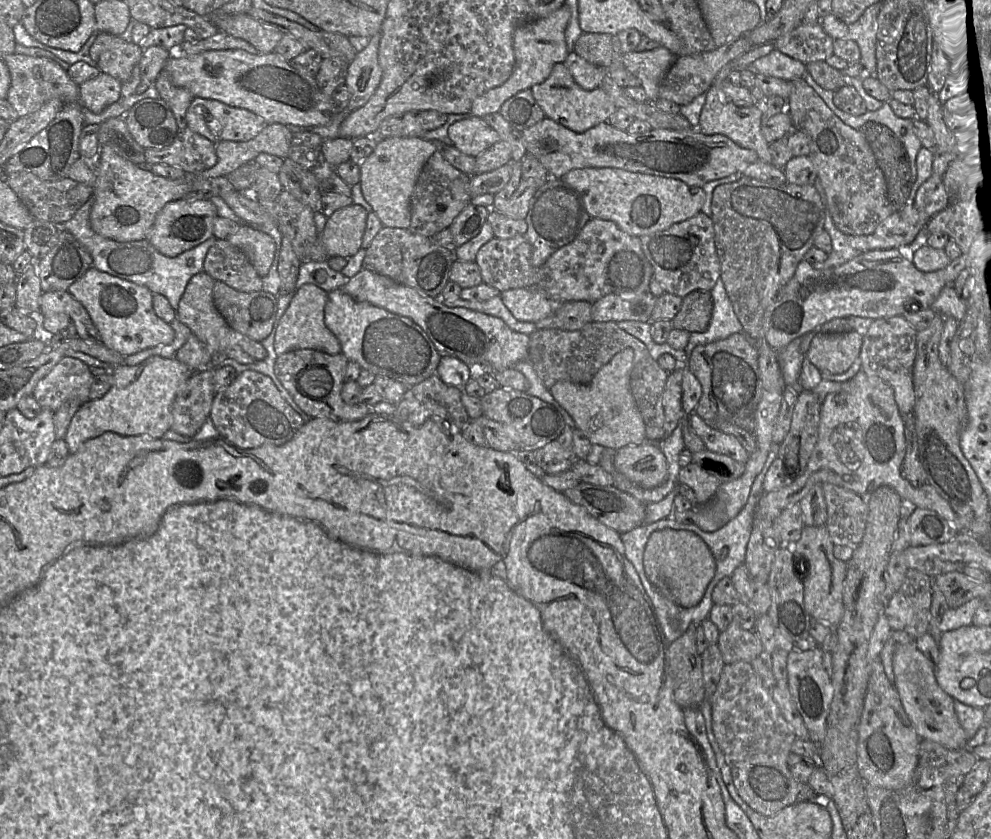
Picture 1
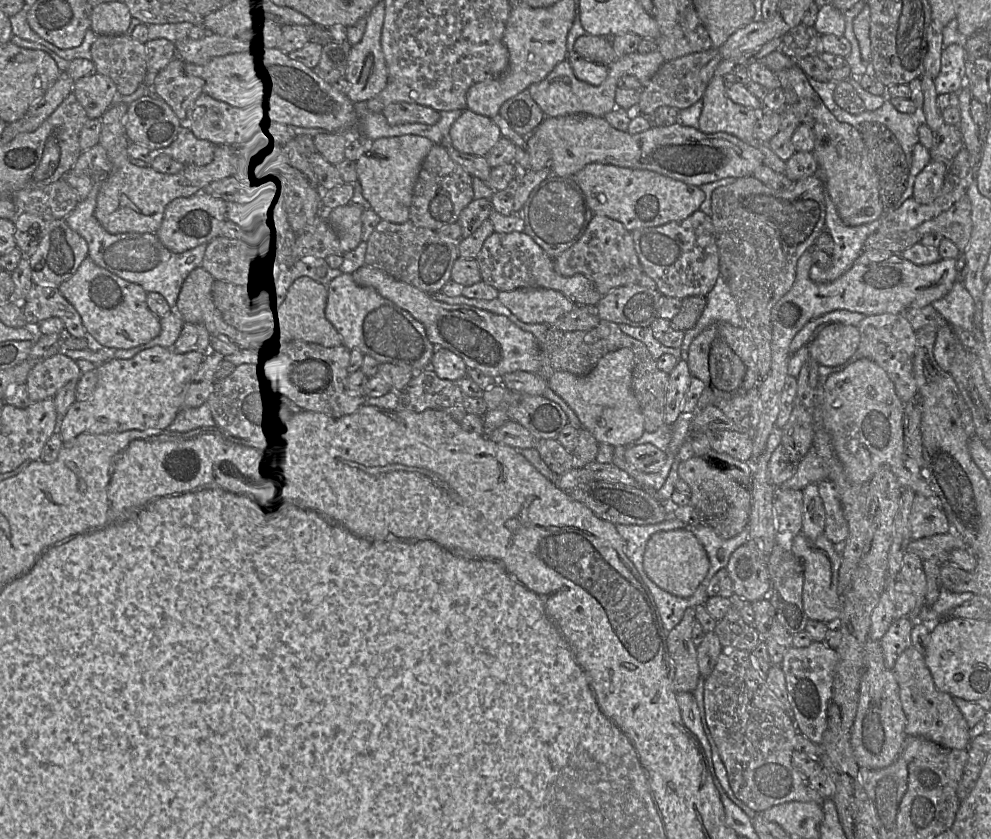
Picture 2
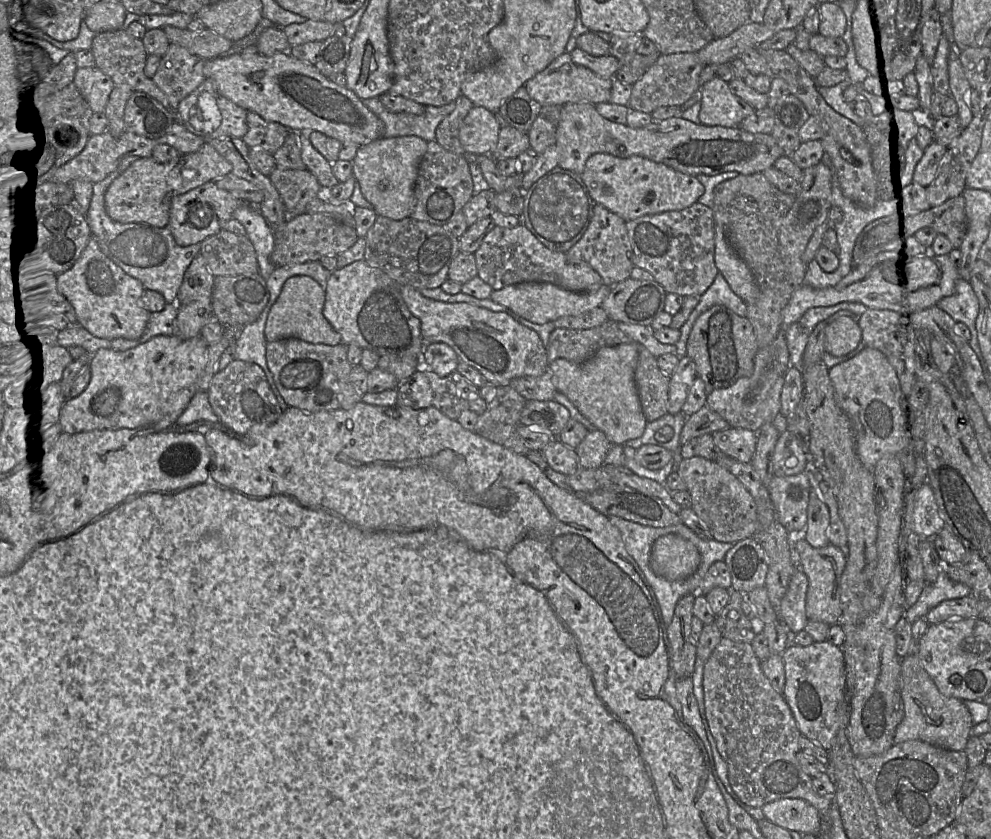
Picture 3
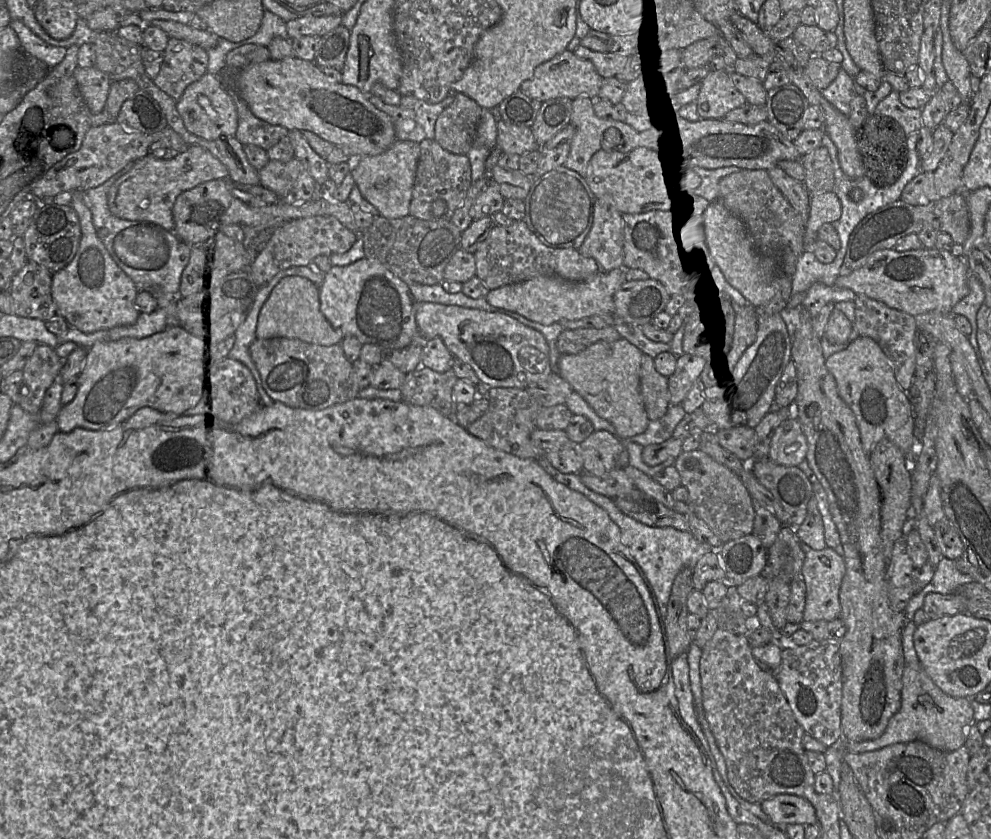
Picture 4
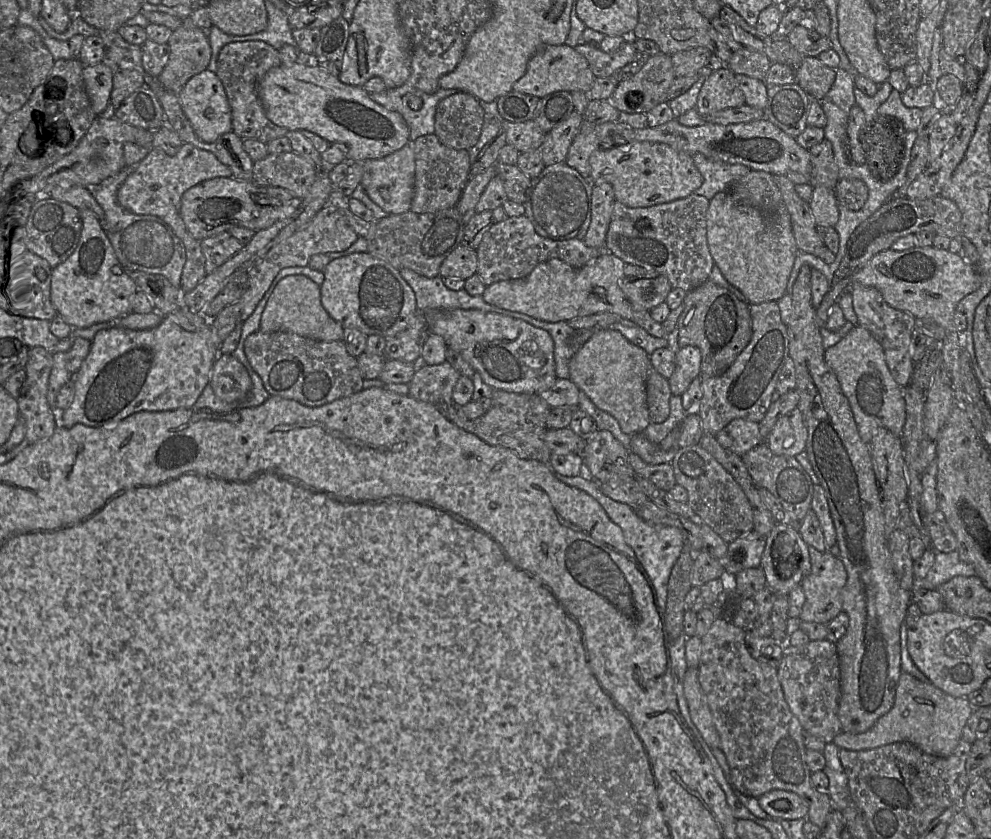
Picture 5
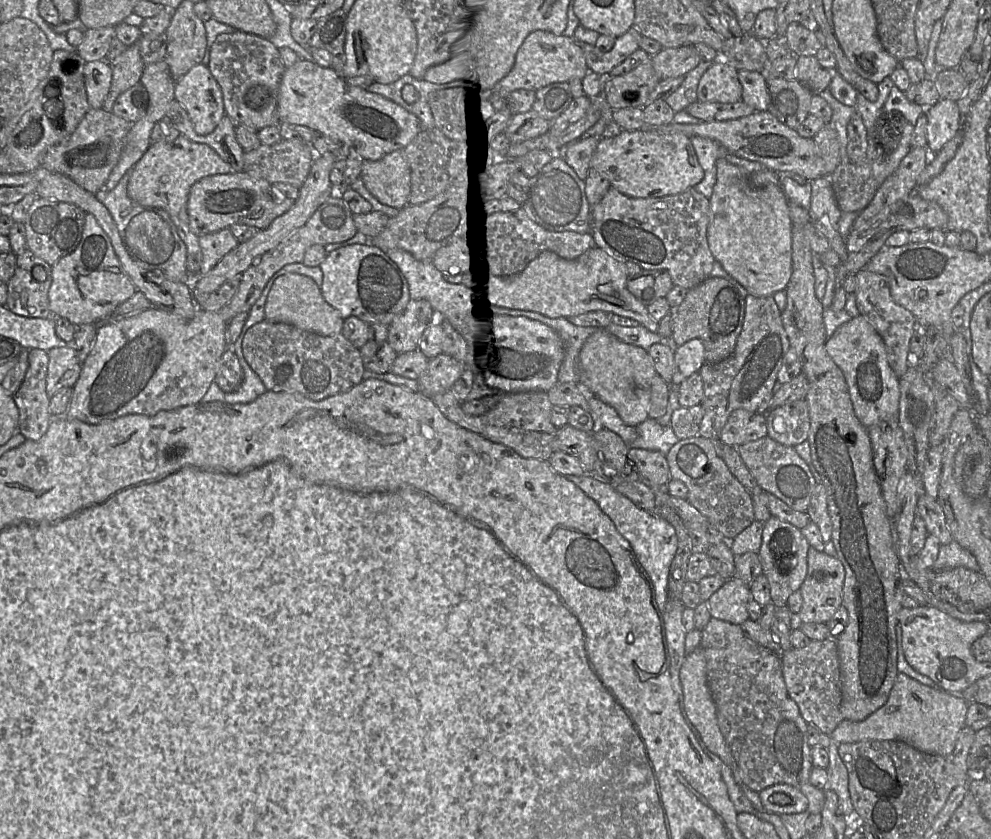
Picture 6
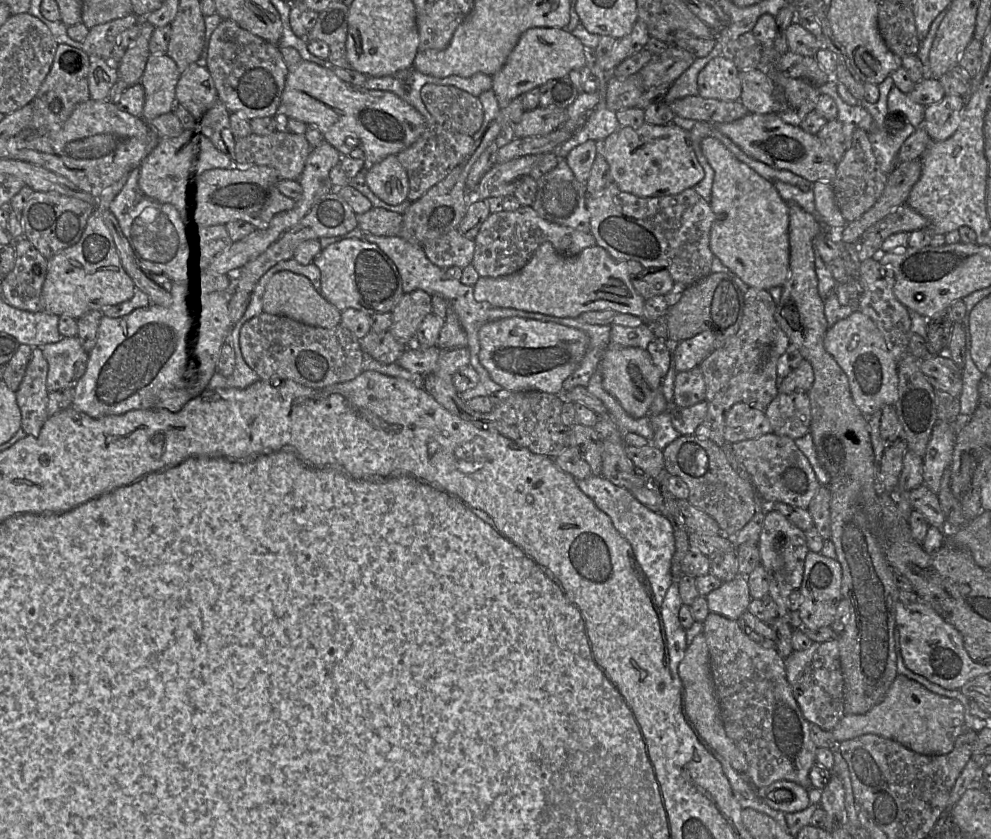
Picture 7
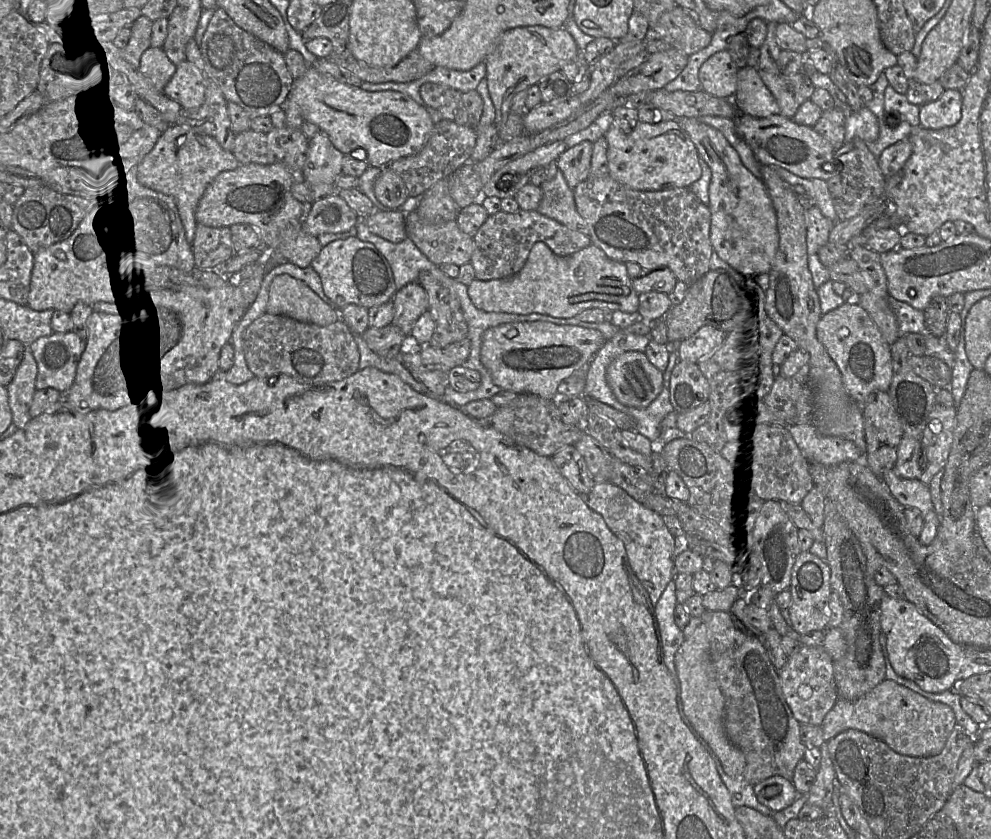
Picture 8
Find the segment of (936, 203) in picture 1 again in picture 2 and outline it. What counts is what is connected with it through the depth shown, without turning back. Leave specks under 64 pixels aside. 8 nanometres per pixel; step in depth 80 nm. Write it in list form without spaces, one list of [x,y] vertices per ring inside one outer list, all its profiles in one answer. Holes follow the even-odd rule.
[[[931,160],[917,175],[913,198],[920,204],[932,203],[940,194],[948,163]]]

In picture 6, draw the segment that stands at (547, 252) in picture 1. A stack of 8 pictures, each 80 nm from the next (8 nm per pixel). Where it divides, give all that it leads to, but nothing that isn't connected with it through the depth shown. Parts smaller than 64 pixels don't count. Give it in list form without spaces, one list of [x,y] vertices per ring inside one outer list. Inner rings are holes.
[[[554,156],[535,178],[531,178],[530,195],[522,207],[530,219],[548,231],[591,233],[591,206],[585,193],[585,180],[581,180],[561,156]]]

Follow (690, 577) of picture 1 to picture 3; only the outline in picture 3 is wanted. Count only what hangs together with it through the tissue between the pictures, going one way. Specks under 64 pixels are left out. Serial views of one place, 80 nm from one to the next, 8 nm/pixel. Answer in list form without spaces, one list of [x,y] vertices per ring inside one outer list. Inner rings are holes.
[[[674,534],[660,536],[652,545],[650,567],[655,575],[668,581],[684,580],[693,575],[701,563],[698,549]]]

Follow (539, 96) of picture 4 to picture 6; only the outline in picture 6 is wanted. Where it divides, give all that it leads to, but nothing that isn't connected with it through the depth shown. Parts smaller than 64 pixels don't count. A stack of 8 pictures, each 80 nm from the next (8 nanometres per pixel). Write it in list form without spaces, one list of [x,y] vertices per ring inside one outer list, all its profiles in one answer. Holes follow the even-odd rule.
[[[538,30],[530,33],[524,40],[516,53],[513,68],[501,80],[500,87],[502,92],[538,91],[553,83],[583,80],[589,72],[591,71],[582,48],[574,38]]]

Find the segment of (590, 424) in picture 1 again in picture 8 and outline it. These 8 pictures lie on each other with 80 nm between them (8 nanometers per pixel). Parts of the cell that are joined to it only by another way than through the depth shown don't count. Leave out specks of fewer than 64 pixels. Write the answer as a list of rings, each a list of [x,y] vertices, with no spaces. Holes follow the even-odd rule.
[[[627,351],[609,364],[606,380],[621,404],[643,409],[661,392],[663,372],[649,361],[645,352]]]

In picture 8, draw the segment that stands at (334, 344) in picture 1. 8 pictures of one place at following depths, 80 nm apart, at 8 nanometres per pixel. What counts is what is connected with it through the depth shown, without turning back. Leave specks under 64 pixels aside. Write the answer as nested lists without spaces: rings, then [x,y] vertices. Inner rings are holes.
[[[288,274],[275,277],[270,284],[266,312],[318,326],[327,326],[340,319],[335,306],[325,303],[304,282]]]

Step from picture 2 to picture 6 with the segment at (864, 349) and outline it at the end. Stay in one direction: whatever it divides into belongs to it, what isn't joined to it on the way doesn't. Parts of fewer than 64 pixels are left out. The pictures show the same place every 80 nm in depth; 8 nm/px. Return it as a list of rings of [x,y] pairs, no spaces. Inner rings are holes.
[[[866,268],[856,274],[856,304],[860,315],[866,317],[881,336],[887,352],[888,363],[900,378],[912,362],[909,360],[910,340],[917,325],[917,318],[906,308],[897,304],[890,293],[890,283],[886,276],[871,272]]]

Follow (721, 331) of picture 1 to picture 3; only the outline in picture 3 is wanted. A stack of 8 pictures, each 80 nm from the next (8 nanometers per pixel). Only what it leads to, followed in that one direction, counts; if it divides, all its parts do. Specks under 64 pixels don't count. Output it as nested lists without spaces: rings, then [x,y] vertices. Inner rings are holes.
[[[719,272],[711,286],[700,296],[687,321],[679,329],[680,338],[675,344],[676,355],[683,357],[687,355],[687,340],[696,319],[706,310],[714,305],[723,305],[739,316],[747,315],[747,304],[731,289],[725,278]]]

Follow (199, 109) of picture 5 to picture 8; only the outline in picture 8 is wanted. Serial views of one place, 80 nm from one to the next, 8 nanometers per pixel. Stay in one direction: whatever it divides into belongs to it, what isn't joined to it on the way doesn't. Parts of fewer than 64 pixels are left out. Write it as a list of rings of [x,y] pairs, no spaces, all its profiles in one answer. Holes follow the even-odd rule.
[[[185,60],[179,63],[174,75],[163,89],[163,94],[185,109],[200,107],[205,100],[203,73]]]

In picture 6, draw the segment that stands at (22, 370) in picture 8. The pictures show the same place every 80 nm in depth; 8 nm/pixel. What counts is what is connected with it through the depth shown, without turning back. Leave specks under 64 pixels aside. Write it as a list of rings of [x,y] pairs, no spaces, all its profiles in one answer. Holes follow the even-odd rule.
[[[30,349],[28,353],[29,357],[29,367],[25,374],[24,380],[16,393],[13,395],[15,403],[19,409],[19,431],[25,436],[26,439],[29,440],[39,440],[41,439],[45,433],[47,432],[52,419],[58,418],[53,417],[50,413],[50,398],[46,391],[46,383],[47,383],[47,371],[48,371],[48,353],[45,350],[41,349]]]

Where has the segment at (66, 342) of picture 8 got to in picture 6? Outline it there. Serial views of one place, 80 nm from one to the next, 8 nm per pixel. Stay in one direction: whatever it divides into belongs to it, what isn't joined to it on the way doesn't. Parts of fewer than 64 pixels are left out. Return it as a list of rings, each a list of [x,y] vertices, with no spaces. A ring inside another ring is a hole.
[[[62,344],[47,351],[48,371],[46,391],[51,398],[65,387],[73,387],[78,381],[82,369],[76,351],[71,344]]]

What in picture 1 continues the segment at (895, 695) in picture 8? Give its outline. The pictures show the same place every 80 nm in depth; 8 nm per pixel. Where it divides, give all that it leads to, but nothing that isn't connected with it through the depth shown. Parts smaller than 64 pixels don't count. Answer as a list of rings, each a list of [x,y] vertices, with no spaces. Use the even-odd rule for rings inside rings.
[[[915,643],[899,644],[895,648],[893,659],[894,686],[906,714],[921,739],[928,739],[948,749],[966,748],[967,735],[954,710],[953,698],[937,683],[934,665],[917,648]]]

